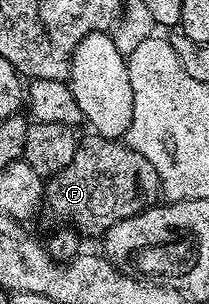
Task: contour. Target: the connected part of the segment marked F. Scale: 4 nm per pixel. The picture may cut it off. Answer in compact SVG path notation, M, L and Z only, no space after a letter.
M89 134L89 137L82 139L75 150L75 158L67 162L63 170L59 170L53 176L48 177L45 184L45 194L43 197L44 207L49 207L49 212L53 216L58 216L61 222L72 226L82 237L97 236L104 237L105 231L115 222L131 218L137 212L142 211L161 192L159 174L155 174L155 166L143 158L135 150L131 150L128 144L121 140L112 140L106 136Z

